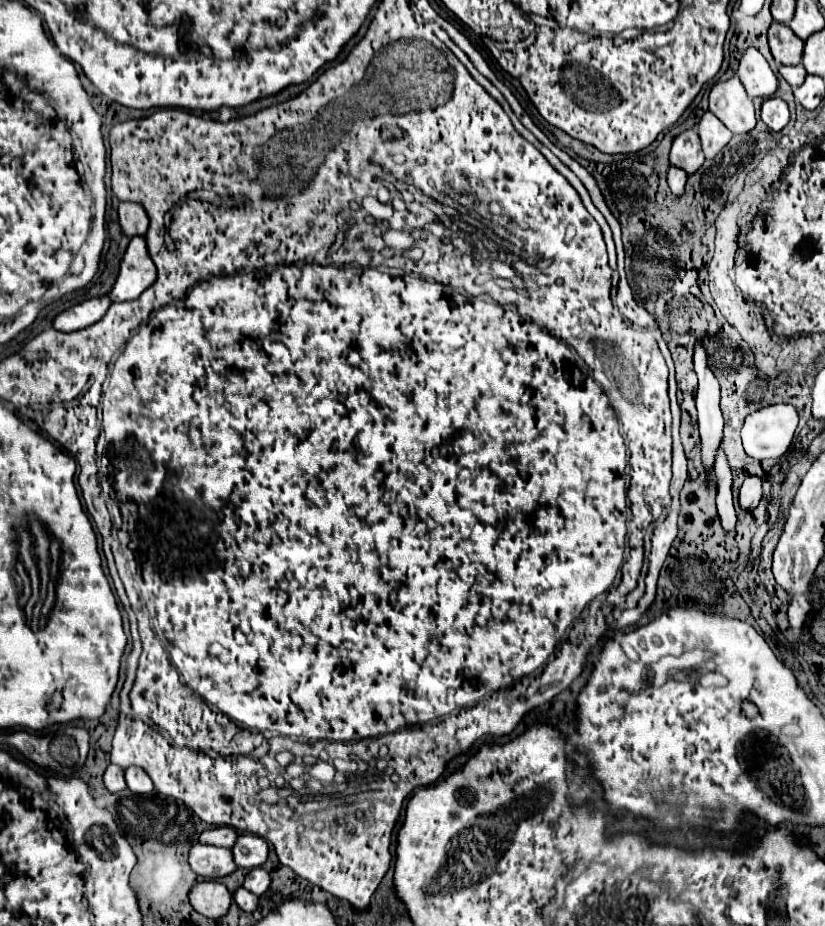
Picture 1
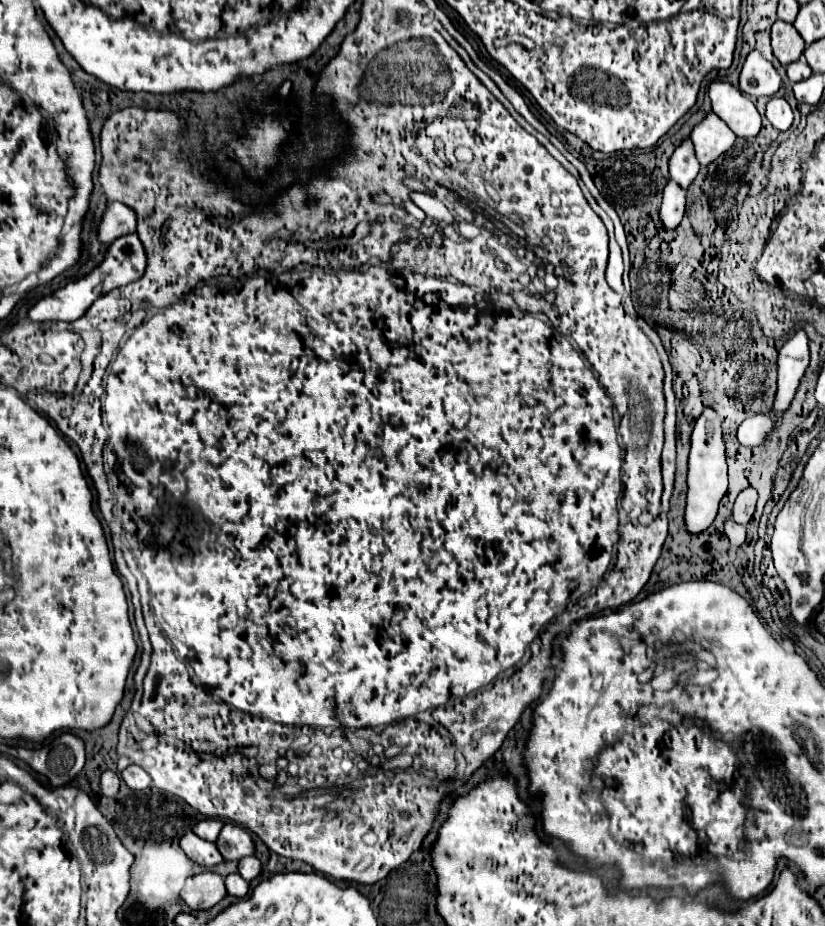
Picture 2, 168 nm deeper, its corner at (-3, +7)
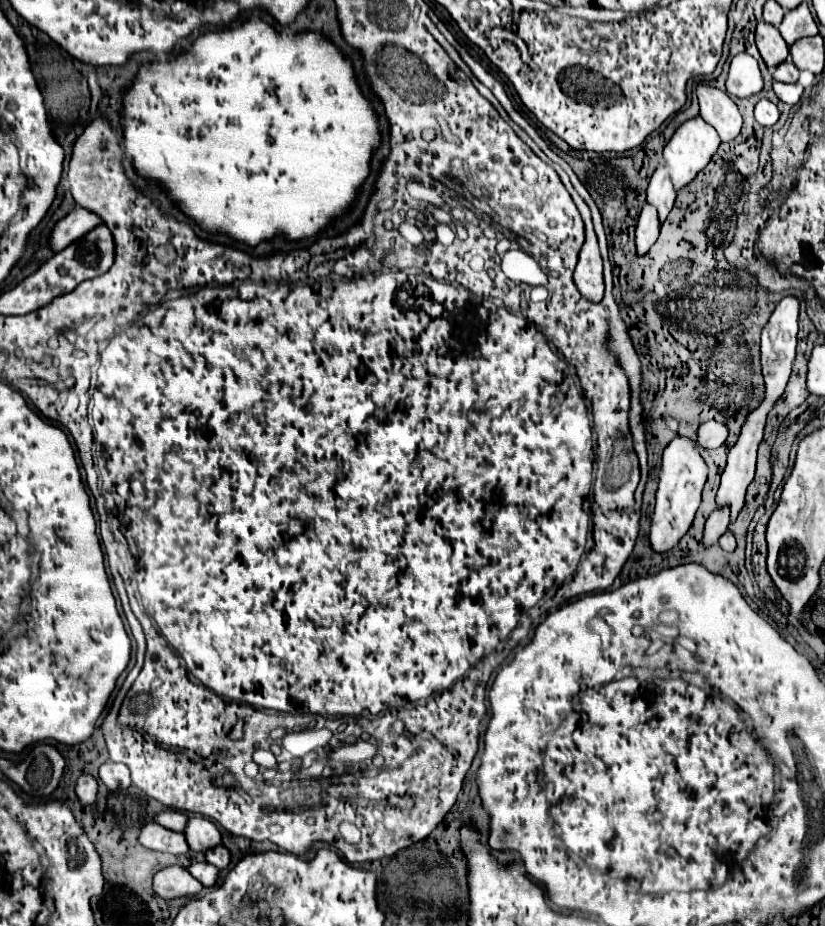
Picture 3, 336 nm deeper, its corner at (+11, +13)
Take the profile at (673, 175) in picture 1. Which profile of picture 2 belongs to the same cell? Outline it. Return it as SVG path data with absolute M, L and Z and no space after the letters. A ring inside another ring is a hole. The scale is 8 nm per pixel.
M668 181L668 185L664 187L664 199L660 207L660 221L666 229L678 227L678 223L684 217L684 203L686 203L686 191L678 183Z

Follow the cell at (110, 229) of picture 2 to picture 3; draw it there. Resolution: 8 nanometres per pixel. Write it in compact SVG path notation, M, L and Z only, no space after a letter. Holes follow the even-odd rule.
M74 207L66 217L62 217L48 239L48 247L58 253L62 251L66 245L70 245L72 241L76 241L78 237L82 237L82 233L88 233L90 229L94 229L94 225L100 225L102 221L98 221L98 217L94 217L94 213L82 209L82 207Z

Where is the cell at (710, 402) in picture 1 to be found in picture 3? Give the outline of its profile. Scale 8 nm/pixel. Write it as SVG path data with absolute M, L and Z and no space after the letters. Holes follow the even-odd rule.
M688 437L672 439L662 455L662 469L660 469L660 481L658 481L658 491L656 491L656 507L654 507L652 525L650 525L652 551L666 553L686 535L700 507L700 495L702 495L706 477L708 477L708 467L700 451L696 449L696 445Z

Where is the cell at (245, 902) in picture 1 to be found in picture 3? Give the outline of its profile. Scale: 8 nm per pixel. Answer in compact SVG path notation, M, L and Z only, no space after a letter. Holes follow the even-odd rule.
M204 861L202 863L190 863L188 873L192 877L196 877L204 887L212 887L216 883L216 879L218 879L218 869L214 865L210 865L210 863L204 863Z

